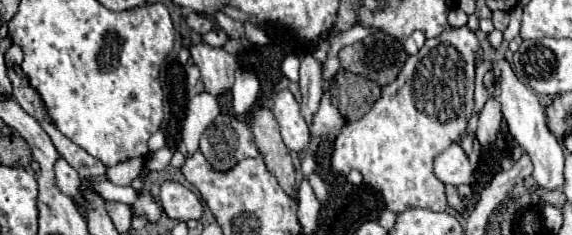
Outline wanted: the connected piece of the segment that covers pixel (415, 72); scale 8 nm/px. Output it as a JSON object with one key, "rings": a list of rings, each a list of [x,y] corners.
{"rings":[[[447,27],[439,37],[427,39],[423,49],[417,55],[407,57],[399,77],[395,83],[383,87],[381,99],[371,107],[367,115],[357,119],[355,123],[347,123],[339,137],[335,139],[335,151],[331,157],[333,171],[347,175],[351,169],[361,171],[367,185],[377,189],[387,209],[393,213],[403,213],[411,207],[445,211],[445,183],[435,179],[433,159],[443,153],[451,143],[459,141],[465,131],[469,117],[473,115],[473,89],[475,89],[475,53],[479,51],[479,39],[475,33],[463,27]]]}

